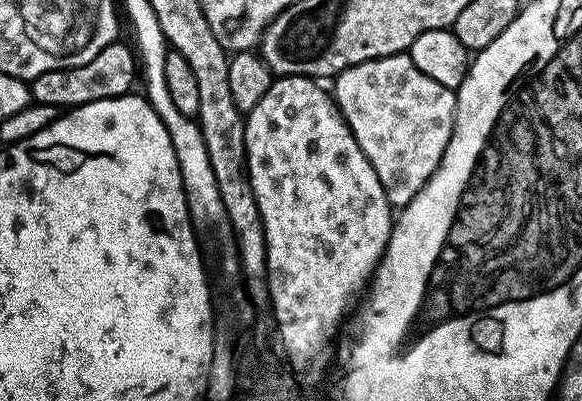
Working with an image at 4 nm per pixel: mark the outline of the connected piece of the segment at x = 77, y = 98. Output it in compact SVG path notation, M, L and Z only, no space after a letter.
M115 42L109 44L92 62L75 68L64 70L48 70L48 74L40 74L29 81L30 98L33 103L56 106L60 110L78 108L81 104L97 100L111 100L117 96L127 95L134 84L135 53L129 43Z

